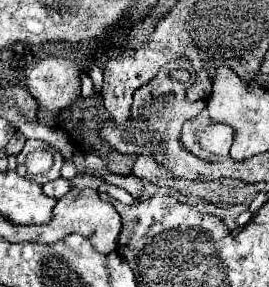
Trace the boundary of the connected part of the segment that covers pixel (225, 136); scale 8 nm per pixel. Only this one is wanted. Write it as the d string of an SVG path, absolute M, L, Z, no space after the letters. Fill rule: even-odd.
M212 122L210 126L196 132L198 146L216 156L228 156L232 138L234 138L232 128L228 124L218 124L218 122Z

